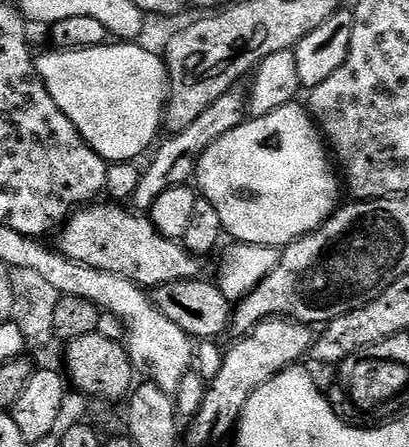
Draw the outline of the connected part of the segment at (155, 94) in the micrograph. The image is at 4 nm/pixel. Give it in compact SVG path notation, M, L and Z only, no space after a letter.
M109 43L89 49L52 47L49 53L44 53L41 57L39 54L35 63L46 91L50 91L50 99L58 103L62 115L74 123L82 139L103 161L135 162L140 159L136 157L142 156L144 152L147 154L157 144L161 136L160 129L162 133L165 128L164 116L170 92L168 67L159 52L151 53L150 50L143 49L140 43Z

